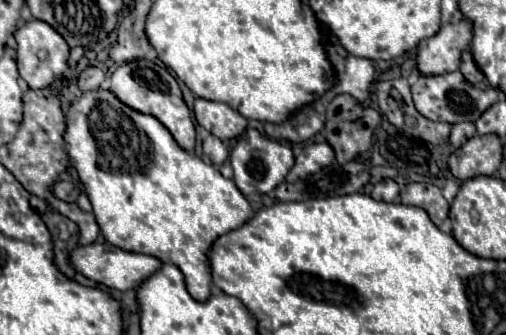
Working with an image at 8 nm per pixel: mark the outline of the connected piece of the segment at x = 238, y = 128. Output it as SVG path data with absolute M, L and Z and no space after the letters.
M195 99L193 113L195 113L197 123L201 127L205 127L209 133L213 133L215 137L219 137L221 141L237 139L247 129L247 119L241 117L227 103Z

